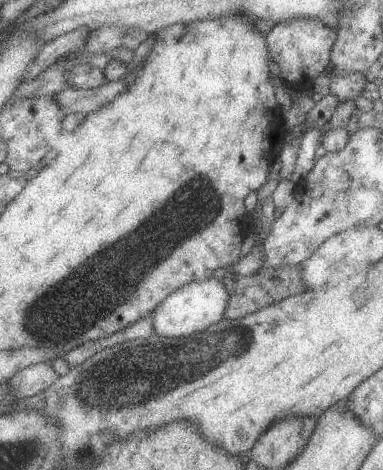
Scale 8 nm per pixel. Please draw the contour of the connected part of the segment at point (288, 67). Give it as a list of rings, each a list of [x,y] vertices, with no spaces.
[[[295,18],[279,22],[265,34],[269,56],[279,69],[278,79],[289,88],[312,86],[312,80],[325,74],[329,64],[329,50],[335,42],[336,30],[313,18]]]

